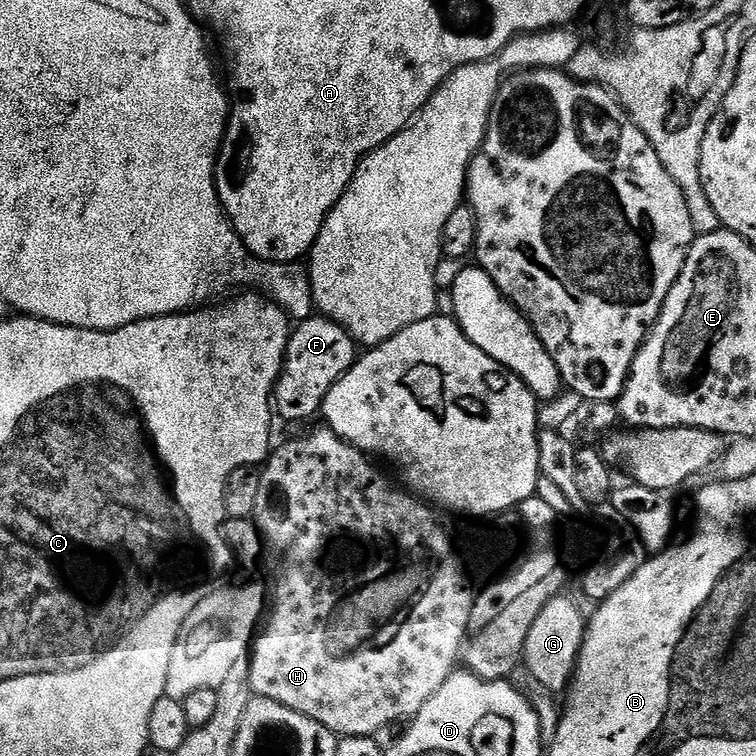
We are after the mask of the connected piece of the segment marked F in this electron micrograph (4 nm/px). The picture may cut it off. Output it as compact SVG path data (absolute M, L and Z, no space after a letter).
M311 316L296 327L289 335L283 368L273 388L275 415L288 422L298 422L315 413L317 415L323 407L326 394L358 358L358 346L352 336L328 317Z

